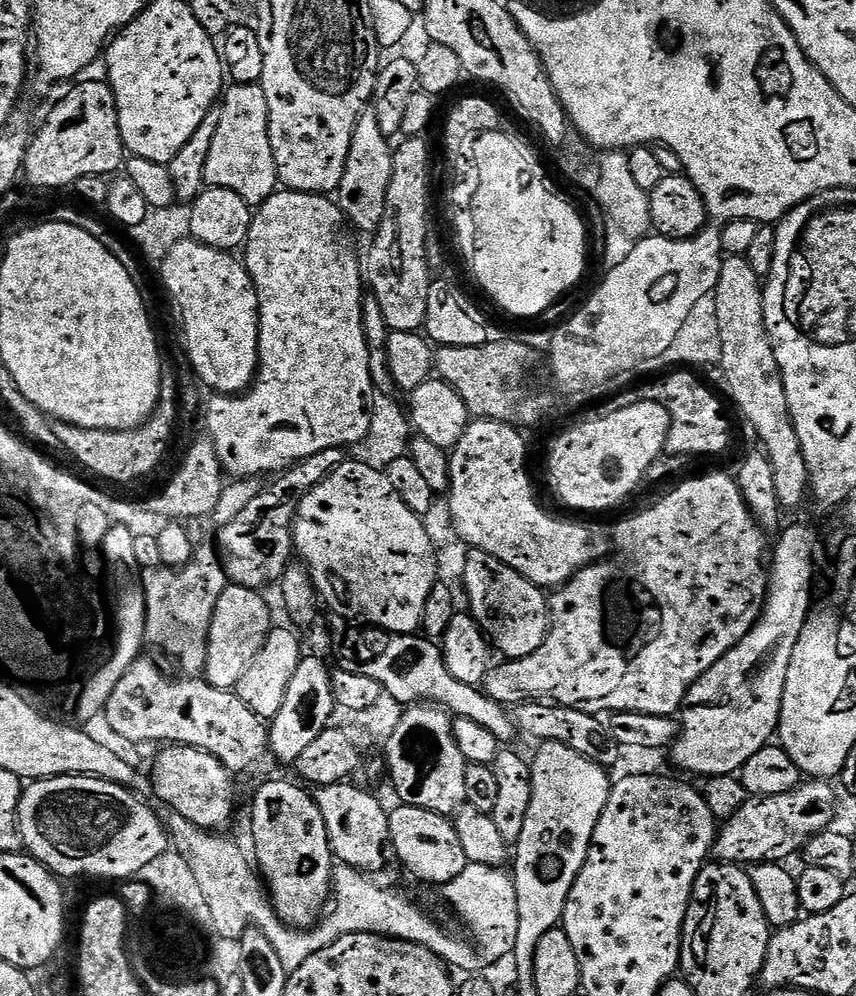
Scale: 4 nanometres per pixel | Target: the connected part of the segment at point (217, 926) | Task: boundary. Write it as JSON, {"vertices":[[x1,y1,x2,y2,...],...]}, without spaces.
{"vertices":[[172,812,170,818,172,819,172,824,170,820,169,841,173,851,184,858,191,875,196,878,202,896,206,899,206,904,211,911,210,926,212,930,215,930,215,935,218,938,238,942,249,927,255,926,261,930,262,934,274,946,284,970,289,975,292,975,294,970,298,970,298,967,302,966,306,959,310,958,310,955,326,949,327,946,332,946,334,942,338,942,339,938,346,937,347,934,368,932,387,939,399,939,407,943,420,944,429,949,449,967,453,969,456,967,468,972,464,974,476,974,479,973,476,972,478,970,484,970,502,959,506,960,512,954,514,945,518,940,517,890,516,884,511,878,511,873,503,867,482,866,481,863,468,864,466,869,462,870,462,874,458,874,457,878,452,879,442,890,447,902,454,908,461,920,478,940,478,950,474,949,466,941,450,936,436,923,431,922,429,916,404,893,392,888,386,888,378,884,373,875,343,864,337,865,333,869,332,907,334,906,334,911,331,912,330,910,316,925,313,925,307,931,292,929,285,924,275,908,273,908,271,899,266,897,263,881,255,870,249,855,247,858,236,843,224,836,220,836,224,834,217,834,209,829,197,826,196,823,190,822,188,818,177,812]]}

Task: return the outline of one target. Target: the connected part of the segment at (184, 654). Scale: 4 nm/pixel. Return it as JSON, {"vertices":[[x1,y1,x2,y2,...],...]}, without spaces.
{"vertices":[[198,550,189,563,177,570,161,566,147,569,141,575,147,606,145,639,149,645,161,645,170,655,176,656,183,673,188,676,203,671,214,606,228,585,223,564,213,552]]}

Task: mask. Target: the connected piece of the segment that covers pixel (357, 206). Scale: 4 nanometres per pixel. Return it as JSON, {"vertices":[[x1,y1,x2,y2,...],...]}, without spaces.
{"vertices":[[365,110,354,126,350,154,346,154,346,170,338,189,338,203,344,211,344,219,357,233,375,233,376,227,382,222,382,214,386,210,386,190,390,190,393,151,389,137,378,130,378,118,371,110]]}

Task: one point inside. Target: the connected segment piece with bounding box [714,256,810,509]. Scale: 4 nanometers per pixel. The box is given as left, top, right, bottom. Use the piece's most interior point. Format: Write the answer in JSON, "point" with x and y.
{"point":[754,378]}

